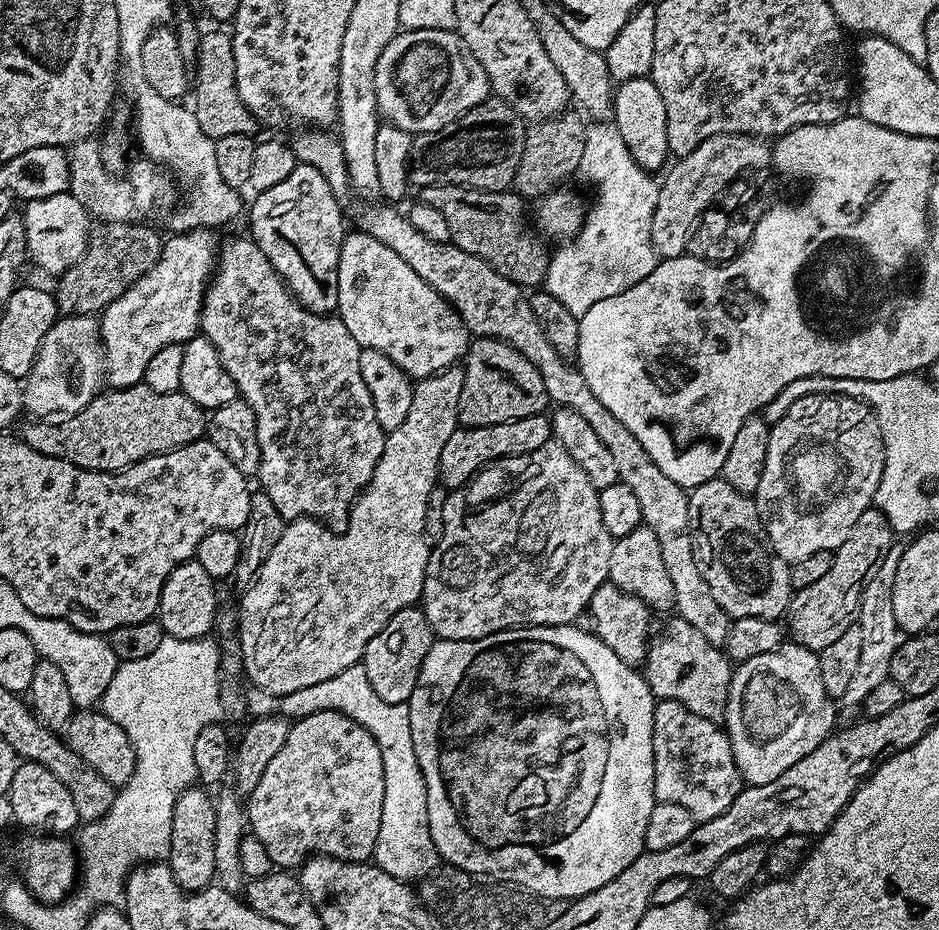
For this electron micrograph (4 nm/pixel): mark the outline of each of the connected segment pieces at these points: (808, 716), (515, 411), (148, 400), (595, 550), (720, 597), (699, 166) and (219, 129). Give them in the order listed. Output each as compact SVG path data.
M785 642L777 651L758 654L758 658L743 661L732 673L724 715L728 741L741 781L745 785L774 782L774 778L790 770L794 762L806 758L806 754L810 754L810 750L814 750L826 737L831 736L837 727L835 706L837 705L828 696L822 682L819 655L801 644Z
M481 336L473 339L468 345L466 355L462 360L464 370L464 381L462 382L462 394L458 402L458 420L465 428L477 428L478 426L494 426L502 422L514 422L518 418L530 418L531 416L539 416L545 411L544 407L549 407L550 401L546 394L546 382L542 382L542 374L538 374L538 370L534 366L534 362L530 362L518 350L514 350L514 346L510 346L501 340L492 340L489 336Z
M143 382L131 384L128 388L112 388L101 391L82 411L73 416L57 419L55 422L28 422L22 433L24 443L29 444L47 456L69 460L75 468L87 468L89 472L123 472L132 464L142 462L151 456L169 452L201 439L206 432L206 412L198 407L184 393L158 394Z
M555 439L548 440L538 453L540 469L529 478L525 484L520 484L512 493L501 495L499 498L475 510L469 511L469 516L464 516L460 508L449 507L444 518L444 533L440 540L435 541L428 557L426 578L424 579L424 595L422 607L426 618L430 622L433 633L442 640L481 640L495 632L505 632L508 628L523 628L525 626L551 626L553 624L572 624L575 616L587 609L592 600L594 590L608 580L610 570L610 550L614 538L602 526L602 510L600 509L600 494L592 485L590 478L582 474L582 466L566 454L566 446L557 444Z
M723 478L710 482L702 482L697 488L688 492L690 506L690 522L688 530L694 545L694 558L698 562L698 570L702 570L702 578L710 585L710 594L714 594L714 602L726 610L729 618L762 618L779 621L788 611L794 591L790 582L789 561L777 556L769 547L768 535L764 532L764 523L756 509L756 501L752 496L742 494L730 486Z
M722 132L700 143L688 155L679 157L661 179L658 203L651 218L651 244L661 259L672 259L685 253L691 232L701 213L711 207L726 184L741 172L760 170L769 163L769 147L744 133Z
M205 31L201 35L194 61L194 92L195 88L194 111L198 118L198 126L202 126L202 134L206 134L211 140L217 140L226 138L226 134L252 136L255 133L254 130L258 127L256 115L242 102L242 98L238 98L234 74L234 50L231 35L227 31Z

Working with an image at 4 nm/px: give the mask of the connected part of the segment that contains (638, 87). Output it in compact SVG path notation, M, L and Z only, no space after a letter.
M643 76L619 81L612 97L611 119L616 125L618 134L622 134L622 142L626 142L626 150L630 150L634 162L638 162L638 166L642 166L645 172L659 173L669 163L666 105L662 103L662 94L658 94L658 86L652 79Z

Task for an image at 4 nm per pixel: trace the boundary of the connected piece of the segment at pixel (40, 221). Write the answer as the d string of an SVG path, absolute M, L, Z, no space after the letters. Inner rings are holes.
M69 191L59 192L50 198L29 200L23 208L28 252L36 266L53 274L61 274L79 262L90 245L90 237L88 238L90 217L82 202L78 202L78 198L74 198Z

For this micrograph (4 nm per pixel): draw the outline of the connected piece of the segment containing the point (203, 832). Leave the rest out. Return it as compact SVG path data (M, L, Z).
M200 786L187 788L174 802L174 818L170 822L170 854L166 861L172 869L172 877L178 886L191 894L213 883L214 870L214 822L216 806L213 797L207 796Z

